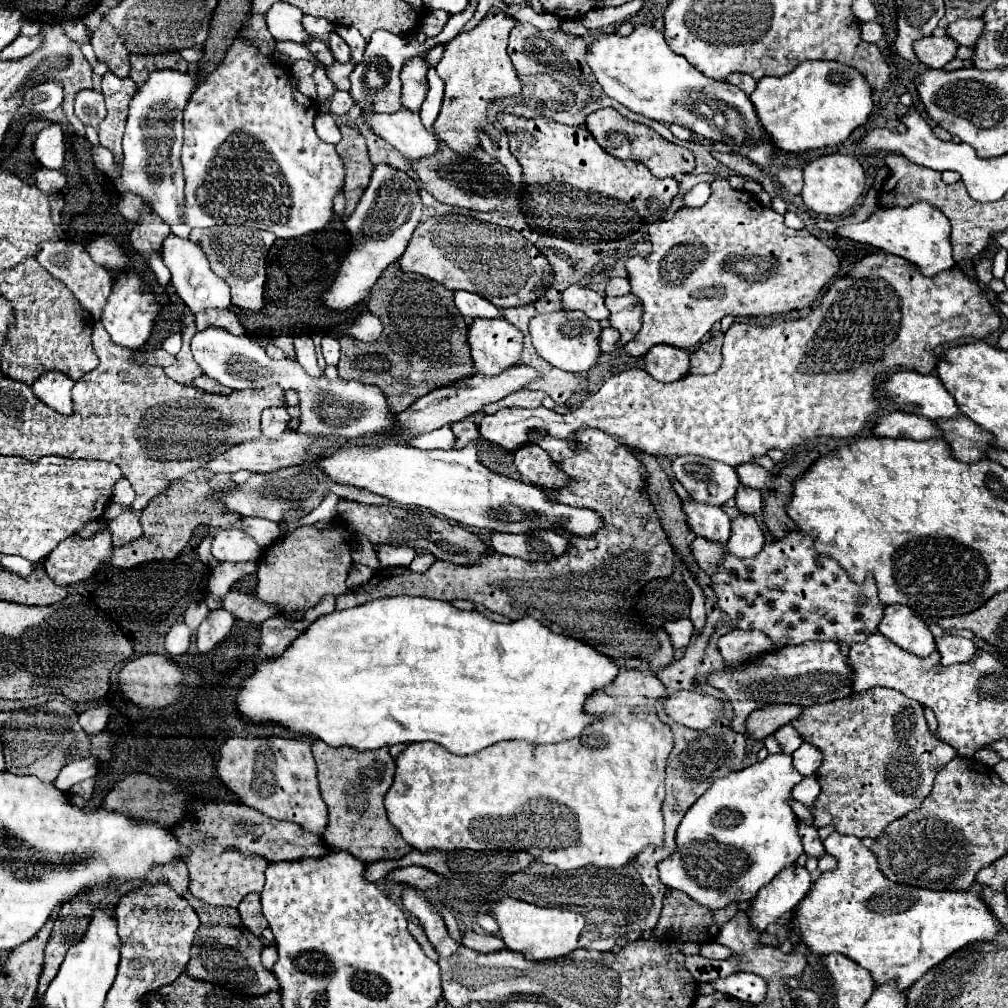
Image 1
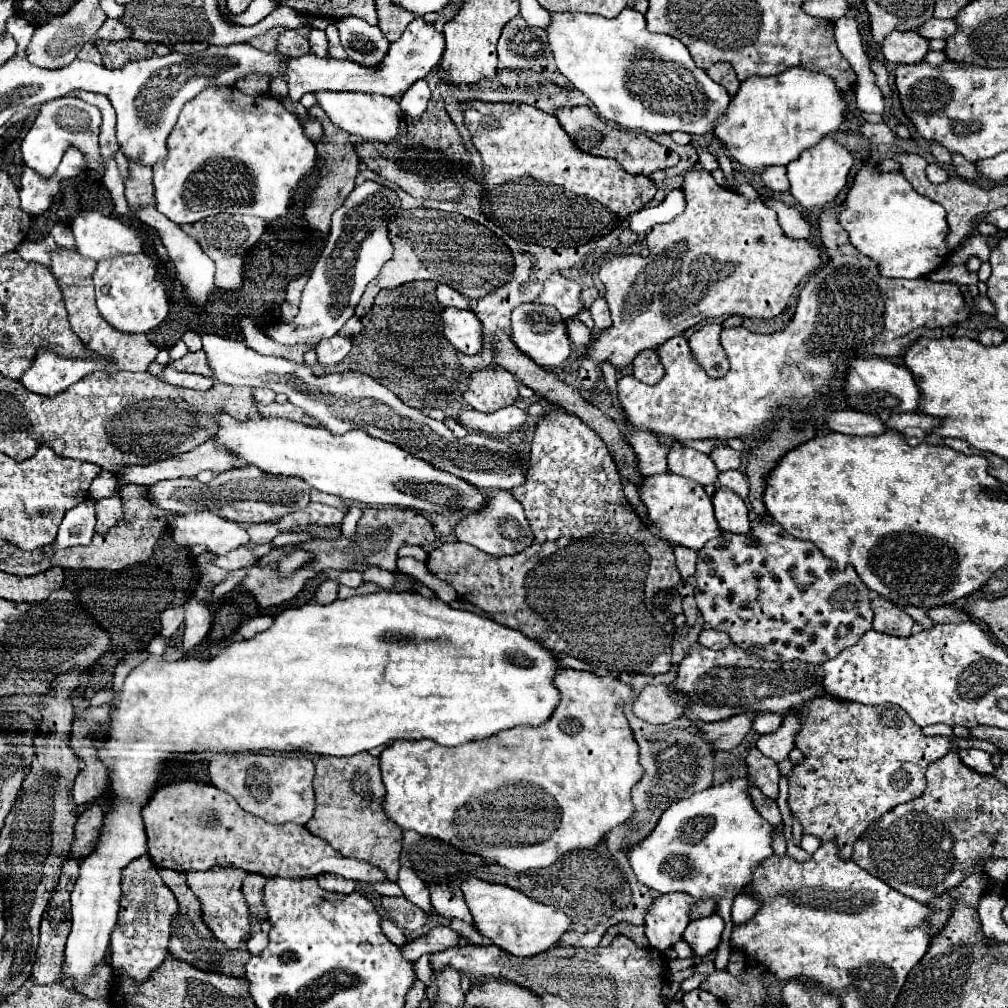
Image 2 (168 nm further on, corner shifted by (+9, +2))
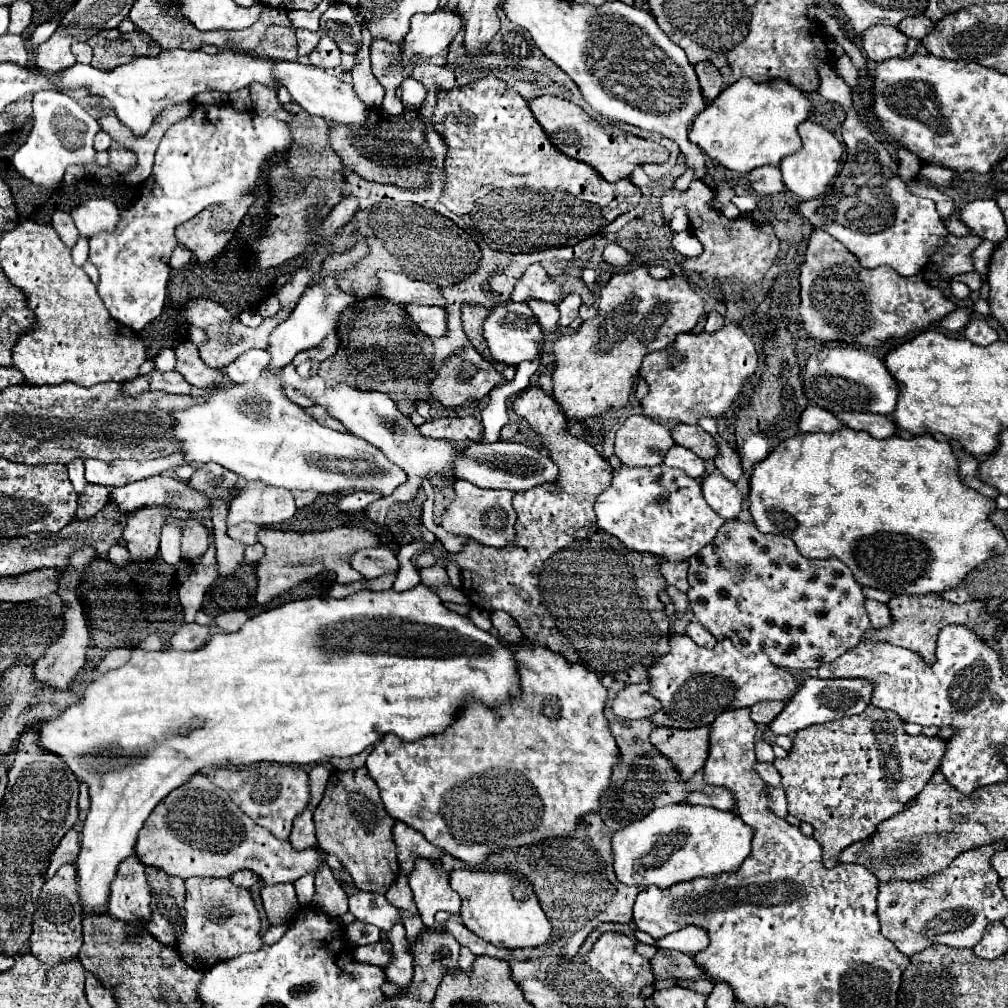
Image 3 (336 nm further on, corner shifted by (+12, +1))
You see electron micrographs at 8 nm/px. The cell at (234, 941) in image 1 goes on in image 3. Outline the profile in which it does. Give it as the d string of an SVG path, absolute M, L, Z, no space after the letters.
M146 867L148 881L152 885L152 923L148 933L162 945L176 949L178 933L184 927L184 881L172 877L156 867Z

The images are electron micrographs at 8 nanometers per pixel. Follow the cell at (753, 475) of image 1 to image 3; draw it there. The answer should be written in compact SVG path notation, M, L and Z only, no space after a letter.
M676 425L672 429L672 439L676 439L678 445L684 445L688 449L692 449L700 459L708 461L708 459L716 459L718 455L718 445L716 439L712 435L708 435L702 427L692 425L692 427L684 427L684 425Z

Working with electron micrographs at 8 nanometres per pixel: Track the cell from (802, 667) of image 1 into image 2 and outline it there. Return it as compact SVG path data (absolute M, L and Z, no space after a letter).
M693 644L679 662L677 676L669 688L671 694L683 694L689 700L685 708L687 718L693 722L719 722L743 712L787 714L811 702L811 698L819 698L823 694L823 678L817 666L799 660L765 662L735 644L719 652Z

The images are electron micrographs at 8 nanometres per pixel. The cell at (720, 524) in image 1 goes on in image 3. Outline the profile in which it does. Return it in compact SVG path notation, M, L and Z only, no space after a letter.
M620 467L614 471L612 485L600 493L594 505L598 525L618 537L632 551L648 551L670 561L682 561L708 545L724 519L706 503L700 483L680 469L656 467Z

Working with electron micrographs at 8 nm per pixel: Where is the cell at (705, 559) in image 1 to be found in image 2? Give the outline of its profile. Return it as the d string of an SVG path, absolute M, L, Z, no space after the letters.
M675 546L675 558L677 558L677 568L679 568L683 580L691 580L693 574L695 574L697 552L695 550L687 550L685 546Z

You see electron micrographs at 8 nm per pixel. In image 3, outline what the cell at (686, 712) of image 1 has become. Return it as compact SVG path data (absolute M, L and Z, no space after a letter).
M648 683L626 685L626 689L620 691L612 701L612 709L622 719L648 719L662 709L662 703L648 691L650 691Z

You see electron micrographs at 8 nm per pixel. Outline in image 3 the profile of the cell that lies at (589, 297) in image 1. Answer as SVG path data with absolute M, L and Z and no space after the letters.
M534 263L526 269L518 285L514 287L512 301L530 301L540 299L548 303L560 303L564 299L562 285L556 283L540 263Z

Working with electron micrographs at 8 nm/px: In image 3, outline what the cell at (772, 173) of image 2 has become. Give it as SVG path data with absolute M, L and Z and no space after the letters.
M778 165L758 167L756 171L750 173L750 183L758 195L776 195L784 191L784 181L782 181Z

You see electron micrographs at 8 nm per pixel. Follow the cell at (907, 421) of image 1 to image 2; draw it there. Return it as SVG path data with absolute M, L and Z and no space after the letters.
M835 410L825 418L825 424L831 432L849 436L875 436L887 430L883 420L879 420L877 416L853 410Z

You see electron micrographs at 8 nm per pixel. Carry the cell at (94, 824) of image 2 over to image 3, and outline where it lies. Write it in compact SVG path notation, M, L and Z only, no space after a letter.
M70 829L56 851L52 853L52 863L48 867L48 879L64 865L64 863L76 863L78 857L78 847L80 847L80 833L76 829Z

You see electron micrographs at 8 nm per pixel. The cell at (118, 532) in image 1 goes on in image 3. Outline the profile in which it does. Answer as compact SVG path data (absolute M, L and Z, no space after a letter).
M86 485L84 493L78 497L76 517L78 517L80 521L92 519L96 513L100 513L100 511L104 509L104 505L108 503L108 495L110 495L110 489L108 489L108 487Z

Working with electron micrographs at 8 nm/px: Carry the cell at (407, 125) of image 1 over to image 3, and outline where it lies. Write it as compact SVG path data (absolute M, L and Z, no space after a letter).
M276 59L276 77L286 85L290 91L292 99L310 115L322 117L326 121L342 123L342 125L364 125L370 113L370 107L356 95L352 83L342 81L340 77L330 75L324 69L318 69L308 63L298 63L298 61L280 61Z

